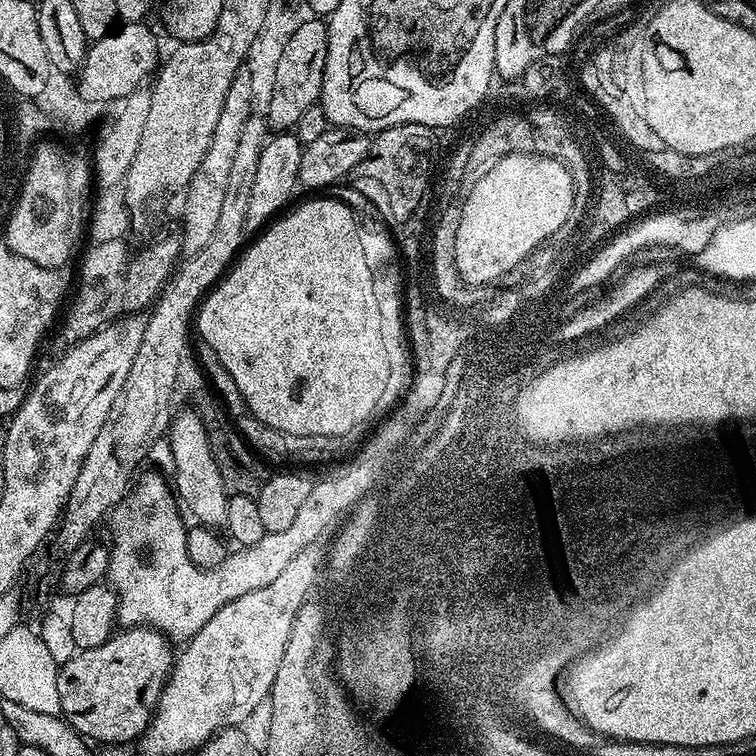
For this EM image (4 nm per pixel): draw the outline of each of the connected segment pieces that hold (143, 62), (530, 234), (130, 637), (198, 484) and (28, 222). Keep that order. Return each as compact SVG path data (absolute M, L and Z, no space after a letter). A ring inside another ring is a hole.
M124 22L115 30L107 32L101 40L89 43L84 53L84 63L78 69L81 95L94 100L124 100L157 71L156 55L160 48L156 45L155 34L148 26L144 22Z
M530 153L510 154L502 158L492 170L482 174L481 189L473 193L464 207L465 223L462 234L458 236L456 253L460 255L459 274L468 286L486 285L496 276L496 272L504 272L508 264L516 264L540 236L548 236L564 216L568 216L568 204L572 204L574 186L567 166L552 157L532 155Z
M124 628L117 631L102 646L82 648L76 655L59 665L57 674L60 716L88 742L128 744L139 741L152 720L174 661L173 645L167 636L155 628Z
M177 411L172 417L167 431L166 443L172 450L173 462L171 471L176 471L174 492L179 503L185 509L192 511L193 521L199 522L205 528L220 530L226 522L226 506L229 491L224 488L222 474L216 464L213 452L213 437L208 437L208 428L204 420L196 412ZM188 507L188 508L187 508Z
M42 140L33 147L28 170L23 173L22 185L3 229L2 240L10 251L20 257L28 258L35 265L61 269L65 267L64 264L69 262L75 252L80 236L83 237L86 232L86 221L94 184L94 169L91 165L91 157L86 150L85 152L82 150L74 152L56 142L59 141Z

